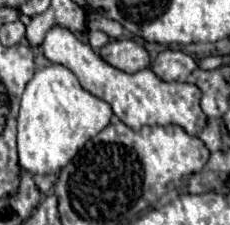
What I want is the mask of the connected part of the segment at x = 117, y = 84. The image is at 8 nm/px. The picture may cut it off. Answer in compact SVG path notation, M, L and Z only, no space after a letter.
M51 27L41 43L43 55L67 67L73 71L81 83L83 89L93 93L95 97L111 103L113 113L133 131L139 131L143 125L165 125L165 123L177 123L181 125L189 135L199 135L201 129L205 127L205 113L199 107L201 91L197 85L189 83L179 83L179 81L163 81L159 79L151 69L141 69L133 75L123 73L109 63L105 63L93 49L91 45L79 41L69 29L65 27Z

